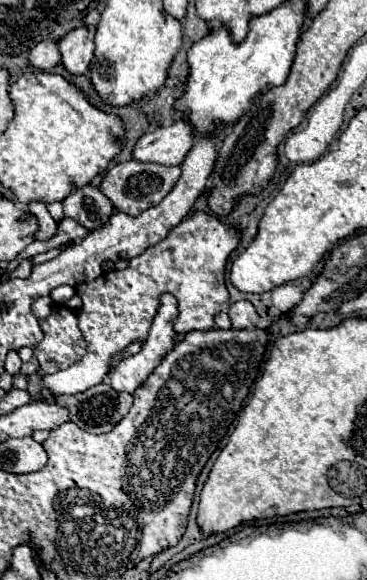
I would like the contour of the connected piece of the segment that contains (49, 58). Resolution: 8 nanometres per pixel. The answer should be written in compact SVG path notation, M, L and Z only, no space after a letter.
M41 41L31 49L29 63L41 71L51 69L53 65L61 63L61 51L55 41Z

